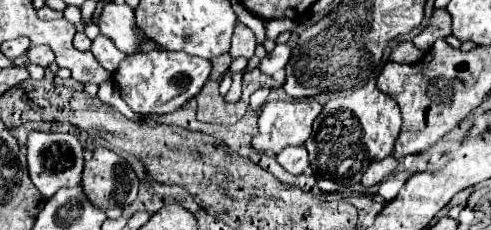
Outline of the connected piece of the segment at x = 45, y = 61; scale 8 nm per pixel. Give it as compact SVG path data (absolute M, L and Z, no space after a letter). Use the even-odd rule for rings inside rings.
M31 46L27 50L27 64L37 64L37 66L47 68L53 60L55 60L55 56L51 54L49 46Z

